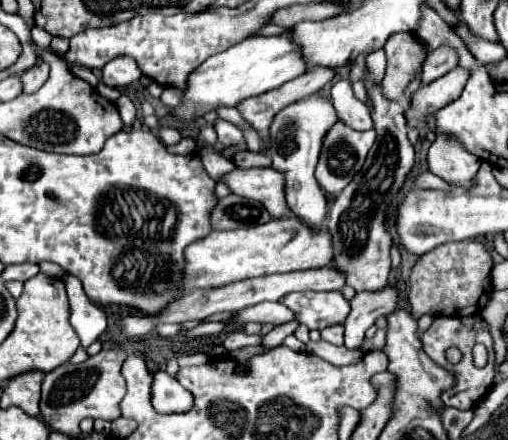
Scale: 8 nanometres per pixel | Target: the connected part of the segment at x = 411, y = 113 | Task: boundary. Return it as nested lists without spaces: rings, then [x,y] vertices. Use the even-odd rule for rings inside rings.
[[[455,68],[449,74],[445,74],[443,78],[421,86],[421,90],[417,90],[411,96],[409,108],[405,110],[407,124],[411,128],[419,128],[427,122],[427,118],[431,114],[435,114],[443,106],[451,104],[453,100],[457,100],[461,96],[461,90],[465,88],[467,78],[469,78],[467,70]]]

